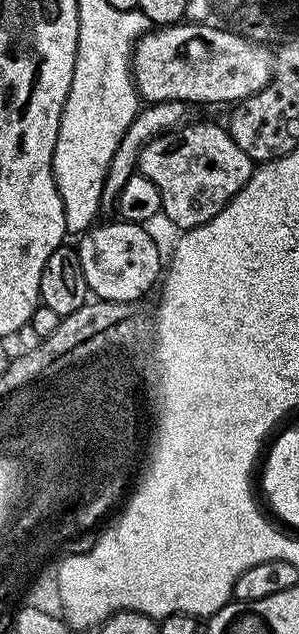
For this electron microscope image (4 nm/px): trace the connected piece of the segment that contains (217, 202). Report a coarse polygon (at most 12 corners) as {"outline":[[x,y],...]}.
{"outline":[[199,120],[155,136],[138,171],[179,230],[249,182],[230,131]]}

